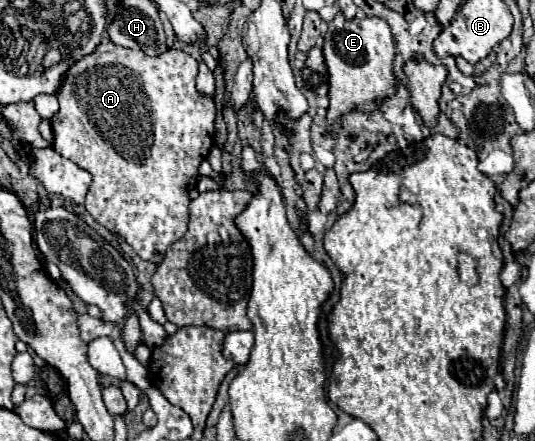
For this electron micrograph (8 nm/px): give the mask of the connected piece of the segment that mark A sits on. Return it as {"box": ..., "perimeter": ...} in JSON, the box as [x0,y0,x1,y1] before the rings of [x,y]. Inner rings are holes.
{"box":[51,36,215,264],"perimeter":[[[103,36],[101,44],[95,48],[93,54],[83,56],[79,62],[75,62],[67,74],[65,80],[57,92],[59,96],[59,112],[53,114],[51,118],[51,128],[53,128],[53,148],[69,158],[71,162],[75,162],[79,168],[87,170],[93,176],[93,182],[89,186],[87,198],[85,198],[85,208],[87,212],[99,222],[103,224],[107,230],[113,230],[117,234],[121,234],[121,238],[143,258],[149,260],[153,264],[161,264],[165,258],[165,250],[177,242],[185,232],[187,232],[187,222],[189,222],[189,192],[193,190],[193,186],[197,186],[197,168],[199,164],[207,158],[211,146],[213,146],[213,124],[215,124],[215,104],[213,98],[203,98],[197,88],[195,88],[195,76],[197,76],[197,66],[199,62],[185,54],[183,50],[167,50],[165,54],[159,56],[147,56],[141,50],[127,50],[121,46],[115,46],[107,36]]]}

